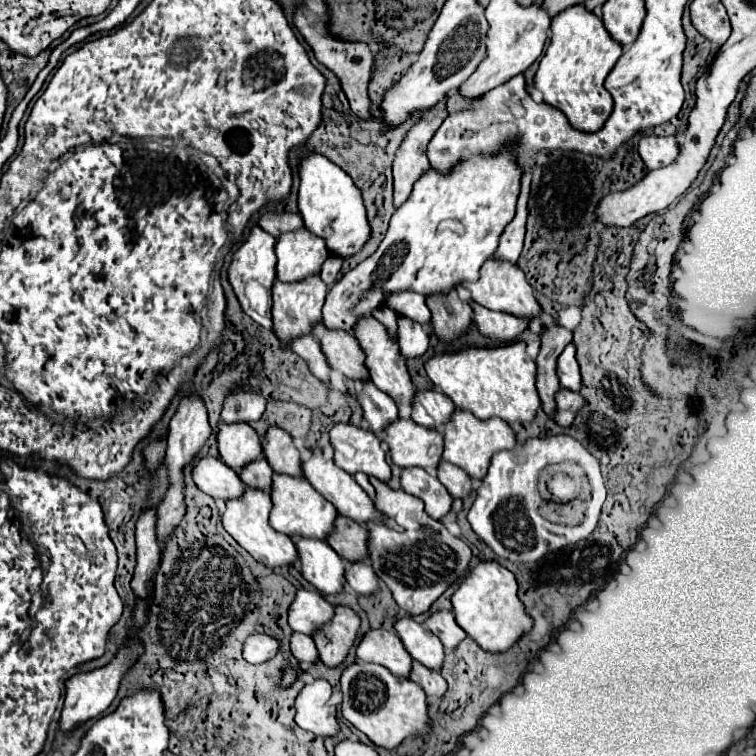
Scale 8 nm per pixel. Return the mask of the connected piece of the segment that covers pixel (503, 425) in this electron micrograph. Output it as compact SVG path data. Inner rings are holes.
M456 409L454 417L450 419L450 423L446 423L444 427L444 453L442 459L458 465L460 469L464 469L470 477L474 479L484 479L486 471L490 467L492 455L498 451L506 451L506 449L514 449L516 447L516 435L510 429L510 425L498 417L482 421L478 417L474 417L470 411L460 411Z

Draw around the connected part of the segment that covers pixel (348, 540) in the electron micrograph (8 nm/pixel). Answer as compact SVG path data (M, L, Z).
M338 517L338 535L330 535L330 547L348 563L370 559L368 553L368 529L352 519Z

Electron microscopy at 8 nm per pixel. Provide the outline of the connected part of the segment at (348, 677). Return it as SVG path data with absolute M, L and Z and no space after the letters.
M356 661L342 673L342 715L368 739L384 749L398 747L408 737L424 737L432 729L426 693L410 679L394 677L386 667Z

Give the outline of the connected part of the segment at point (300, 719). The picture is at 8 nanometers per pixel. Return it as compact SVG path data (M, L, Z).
M314 679L306 683L296 697L296 723L318 737L336 735L340 731L340 723L336 707L330 705L330 695L332 687L328 681Z

